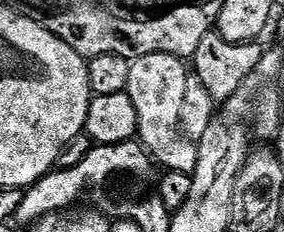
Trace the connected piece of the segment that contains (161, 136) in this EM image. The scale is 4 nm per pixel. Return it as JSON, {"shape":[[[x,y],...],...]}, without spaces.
{"shape":[[[164,53],[134,58],[126,93],[129,99],[133,99],[133,107],[137,107],[138,140],[156,166],[167,171],[192,174],[197,167],[198,147],[196,142],[183,136],[179,127],[181,103],[185,103],[185,83],[189,76],[188,66],[186,69],[183,65],[186,65],[184,58]]]}

